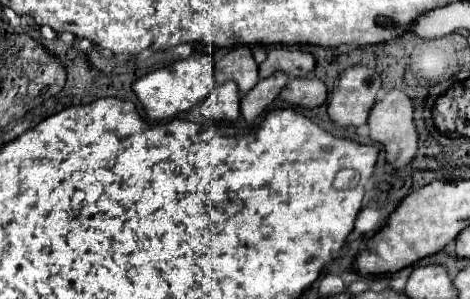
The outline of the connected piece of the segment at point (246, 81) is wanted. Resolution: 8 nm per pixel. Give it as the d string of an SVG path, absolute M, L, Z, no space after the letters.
M247 47L235 49L217 63L213 63L213 75L217 85L225 81L235 81L241 93L247 93L259 81L257 63Z

